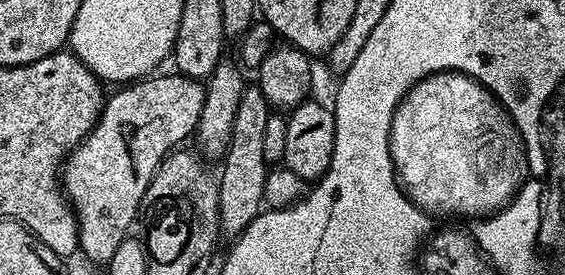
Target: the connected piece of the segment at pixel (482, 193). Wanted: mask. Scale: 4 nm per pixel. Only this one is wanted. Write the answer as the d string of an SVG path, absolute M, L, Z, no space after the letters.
M452 70L434 72L429 76L425 76L397 104L396 112L392 118L392 128L389 131L389 149L392 154L394 172L396 172L401 186L405 189L406 196L418 208L424 209L430 215L453 214L455 216L481 216L480 218L485 218L495 214L516 196L521 185L524 183L524 177L527 172L524 141L521 139L521 134L517 129L512 113L502 107L499 99L485 85L465 73Z

